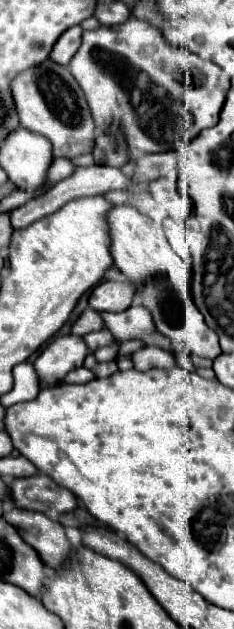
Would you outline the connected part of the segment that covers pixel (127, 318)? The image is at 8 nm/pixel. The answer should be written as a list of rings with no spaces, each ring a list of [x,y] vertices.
[[[130,306],[124,312],[100,312],[100,316],[106,328],[114,334],[114,338],[120,338],[120,342],[138,338],[148,346],[172,350],[172,342],[156,330],[152,316],[144,310],[144,306]]]

